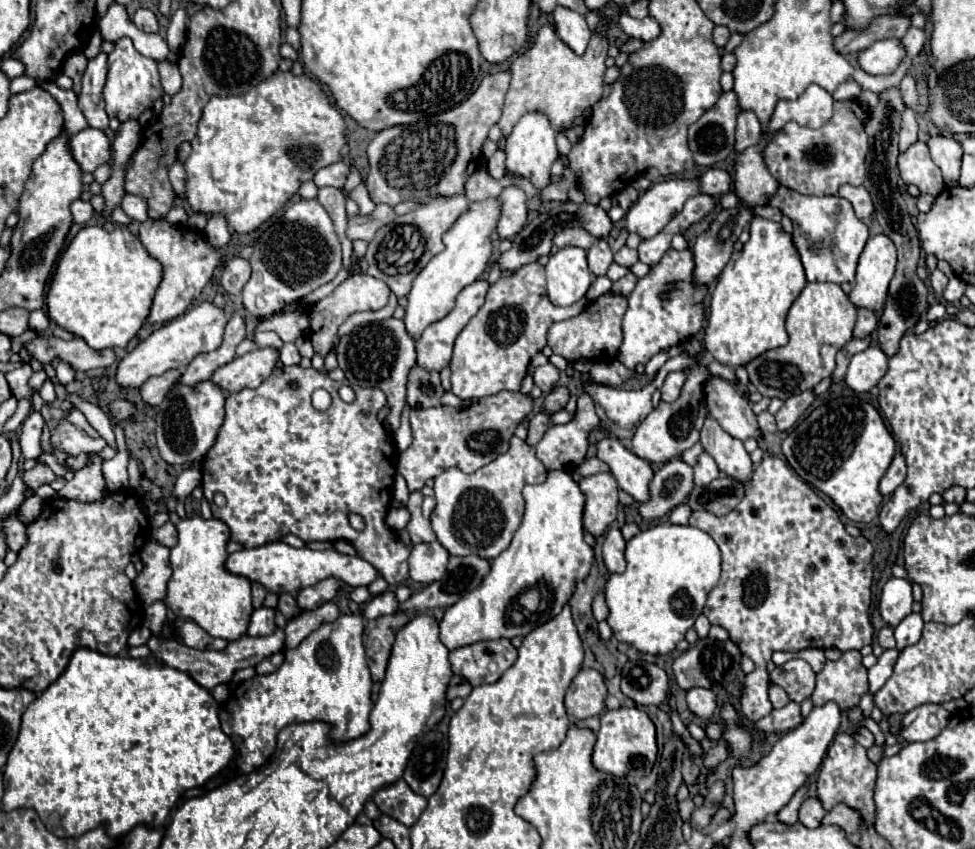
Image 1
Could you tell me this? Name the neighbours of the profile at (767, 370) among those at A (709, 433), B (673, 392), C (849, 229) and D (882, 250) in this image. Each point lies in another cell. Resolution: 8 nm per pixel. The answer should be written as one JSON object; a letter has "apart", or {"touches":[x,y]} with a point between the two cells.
{"A":"apart","B":"apart","C":{"touches":[824,281]},"D":{"touches":[851,302]}}

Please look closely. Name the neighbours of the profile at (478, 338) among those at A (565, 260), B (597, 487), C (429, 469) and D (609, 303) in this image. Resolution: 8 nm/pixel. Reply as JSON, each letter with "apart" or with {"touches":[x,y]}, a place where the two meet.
{"A":{"touches":[549,296]},"B":"apart","C":{"touches":[491,395]},"D":{"touches":[563,319]}}

